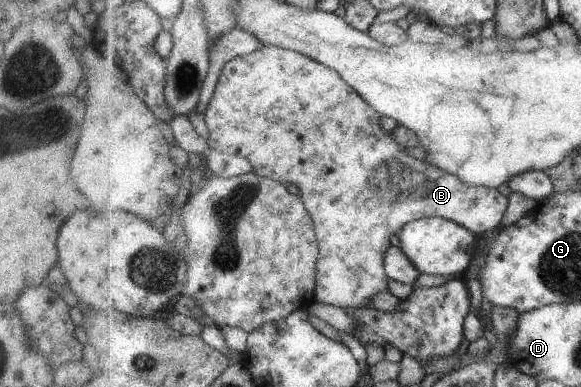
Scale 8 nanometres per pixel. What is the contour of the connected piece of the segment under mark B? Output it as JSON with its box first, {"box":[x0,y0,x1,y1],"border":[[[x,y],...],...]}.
{"box":[203,44,509,311],"border":[[[266,44],[263,48],[255,50],[255,52],[231,59],[223,66],[213,98],[209,101],[203,114],[208,128],[208,143],[213,150],[220,150],[221,152],[227,152],[227,154],[241,154],[247,160],[251,160],[253,172],[256,172],[259,176],[279,180],[283,184],[289,182],[298,188],[300,196],[304,199],[305,206],[309,210],[311,218],[313,218],[317,240],[320,242],[316,300],[338,306],[345,311],[347,311],[347,308],[369,308],[373,304],[373,300],[371,300],[373,296],[389,289],[390,278],[387,276],[385,268],[385,252],[391,248],[391,242],[389,242],[391,236],[398,235],[400,230],[405,228],[405,225],[409,222],[425,217],[443,217],[455,221],[457,224],[461,223],[478,236],[484,236],[490,233],[491,230],[499,230],[499,224],[503,222],[507,206],[509,206],[509,198],[503,196],[499,190],[487,188],[487,186],[471,186],[471,184],[463,182],[459,176],[455,176],[455,174],[451,174],[443,168],[437,168],[437,166],[429,164],[426,160],[418,160],[409,156],[405,148],[395,140],[392,132],[381,128],[382,114],[379,114],[379,111],[375,110],[353,86],[345,82],[345,79],[337,70],[325,66],[325,64],[321,64],[321,62],[317,62],[317,60],[308,56],[303,56],[303,54],[299,54],[294,50]]]}

